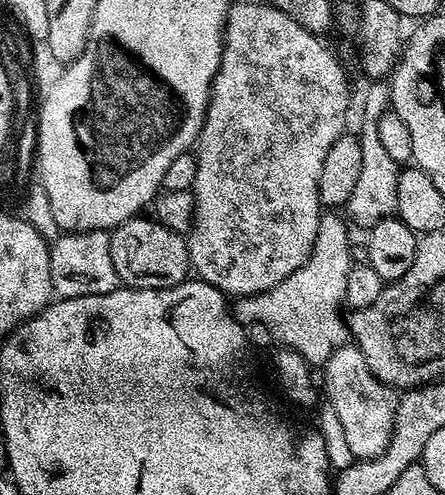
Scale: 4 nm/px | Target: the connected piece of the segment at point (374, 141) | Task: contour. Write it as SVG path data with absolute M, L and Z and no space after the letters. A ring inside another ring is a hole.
M384 80L373 81L367 86L369 88L362 104L362 128L358 130L362 146L362 171L358 174L354 193L344 205L345 211L348 211L347 219L354 226L356 224L362 227L362 230L372 227L378 221L395 213L398 202L398 178L402 171L401 167L394 162L394 158L390 157L383 148L382 138L378 133L381 116L389 111L391 105L391 87Z

